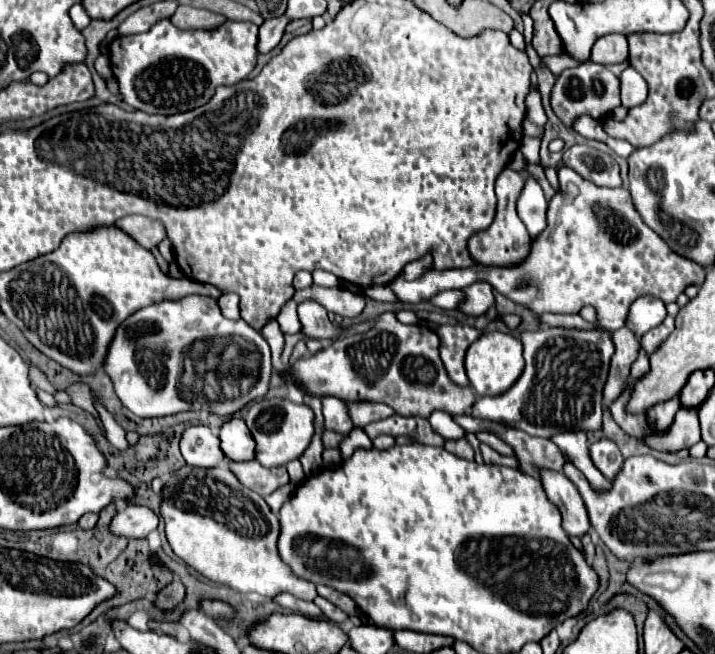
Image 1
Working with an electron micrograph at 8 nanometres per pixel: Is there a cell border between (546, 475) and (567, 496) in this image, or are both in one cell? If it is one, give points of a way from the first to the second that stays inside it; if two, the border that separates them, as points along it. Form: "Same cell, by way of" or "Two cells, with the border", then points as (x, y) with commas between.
Same cell, by way of (562, 491)

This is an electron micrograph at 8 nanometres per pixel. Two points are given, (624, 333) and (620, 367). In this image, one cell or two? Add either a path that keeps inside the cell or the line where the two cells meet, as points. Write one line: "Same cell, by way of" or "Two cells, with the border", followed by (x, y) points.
Same cell, by way of (626, 350)

